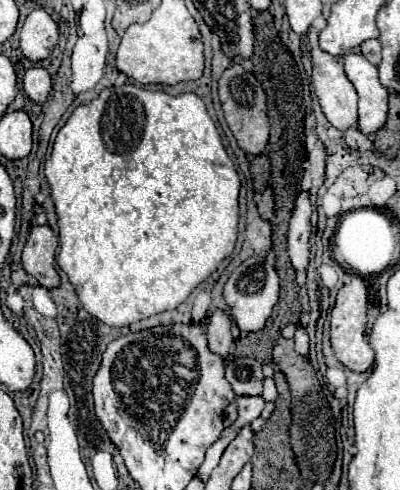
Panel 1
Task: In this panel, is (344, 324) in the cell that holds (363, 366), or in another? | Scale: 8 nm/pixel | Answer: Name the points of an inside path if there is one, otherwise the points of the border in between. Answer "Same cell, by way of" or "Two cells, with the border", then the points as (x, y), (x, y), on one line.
Same cell, by way of (345, 346)

